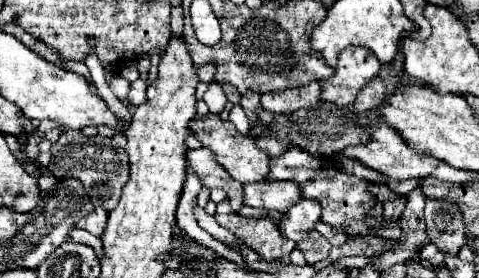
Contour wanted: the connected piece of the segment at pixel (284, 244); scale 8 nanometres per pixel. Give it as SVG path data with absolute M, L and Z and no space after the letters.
M222 200L216 206L216 222L228 228L236 238L240 238L248 248L256 250L264 260L282 260L288 262L290 252L296 248L292 240L284 238L278 224L270 218L246 218L232 212L228 200Z

